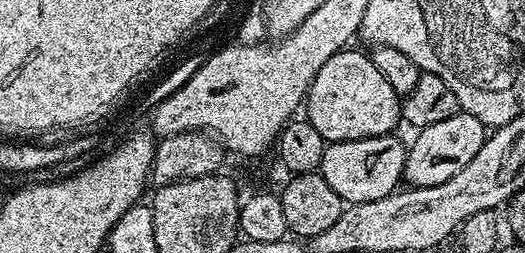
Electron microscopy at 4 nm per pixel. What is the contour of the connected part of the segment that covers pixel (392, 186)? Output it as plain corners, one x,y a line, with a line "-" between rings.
398,136
366,137
356,141
332,141
328,144
319,164
325,183
341,195
344,203
356,205
369,203
373,199
385,199
385,195
396,192
403,178
403,165
406,163
406,144
398,141

